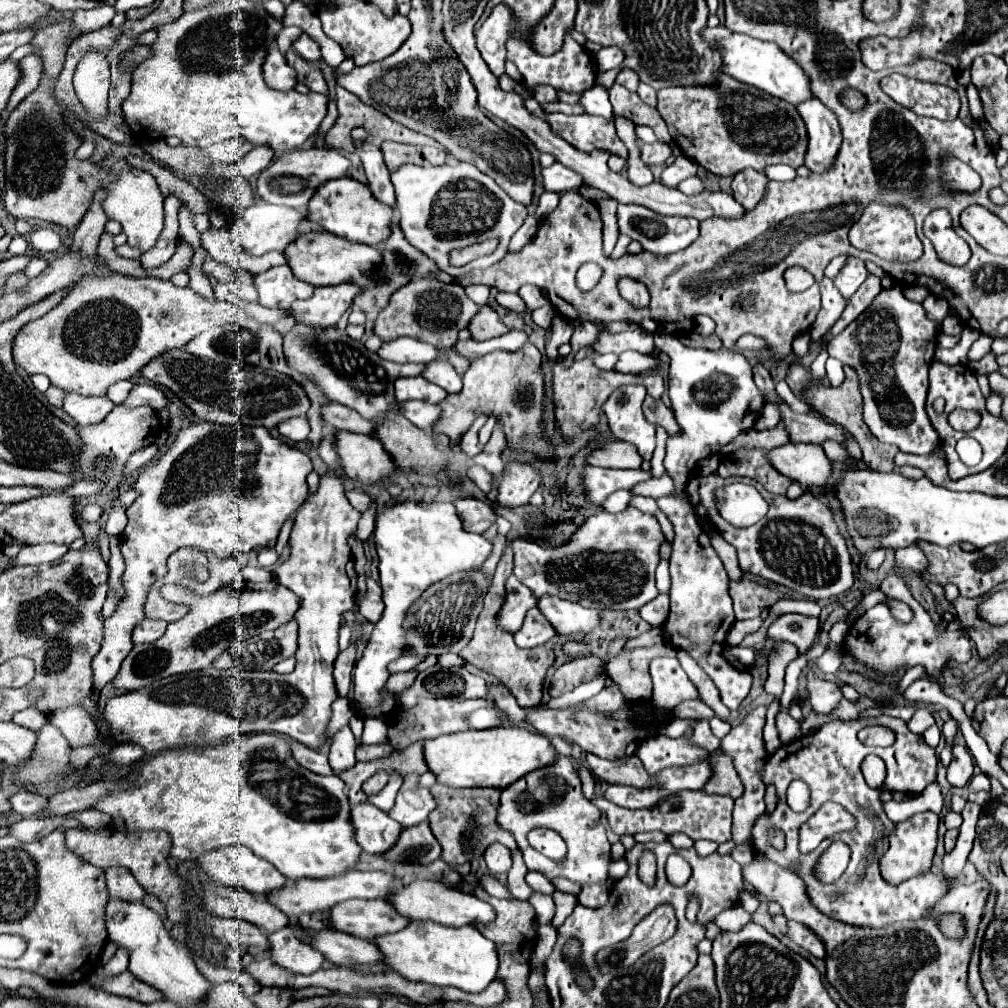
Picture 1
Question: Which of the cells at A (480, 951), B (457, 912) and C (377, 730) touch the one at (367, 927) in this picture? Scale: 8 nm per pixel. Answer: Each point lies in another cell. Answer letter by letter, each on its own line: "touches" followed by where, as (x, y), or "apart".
A: touches (390, 933)
B: touches (396, 911)
C: apart

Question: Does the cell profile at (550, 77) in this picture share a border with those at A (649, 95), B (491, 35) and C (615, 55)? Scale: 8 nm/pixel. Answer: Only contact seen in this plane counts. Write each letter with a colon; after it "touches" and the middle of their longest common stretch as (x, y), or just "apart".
A: apart
B: touches (506, 48)
C: touches (595, 64)

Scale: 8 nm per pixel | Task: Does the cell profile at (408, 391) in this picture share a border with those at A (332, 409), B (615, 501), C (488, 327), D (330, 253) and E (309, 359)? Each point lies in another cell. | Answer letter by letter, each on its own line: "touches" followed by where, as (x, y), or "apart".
A: apart
B: apart
C: apart
D: apart
E: touches (396, 379)

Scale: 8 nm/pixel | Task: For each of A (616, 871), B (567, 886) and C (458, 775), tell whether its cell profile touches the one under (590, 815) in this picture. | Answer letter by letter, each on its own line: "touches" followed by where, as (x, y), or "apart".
A: touches (608, 869)
B: touches (567, 879)
C: touches (530, 771)

